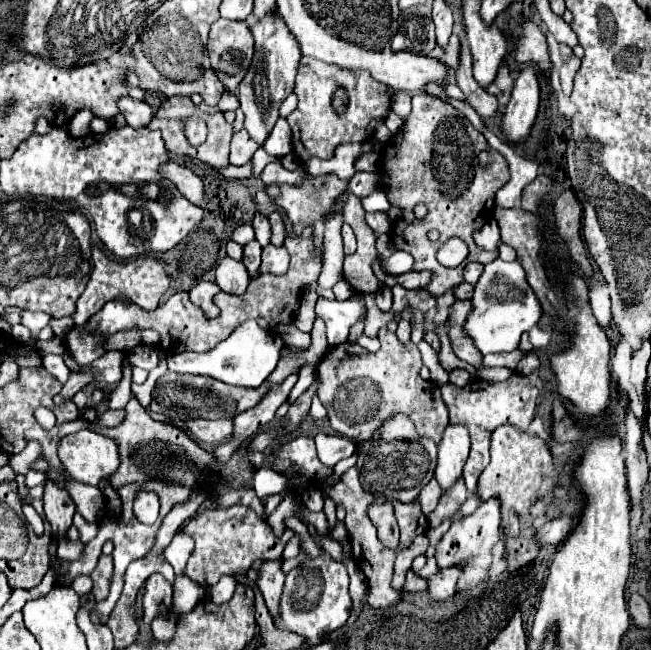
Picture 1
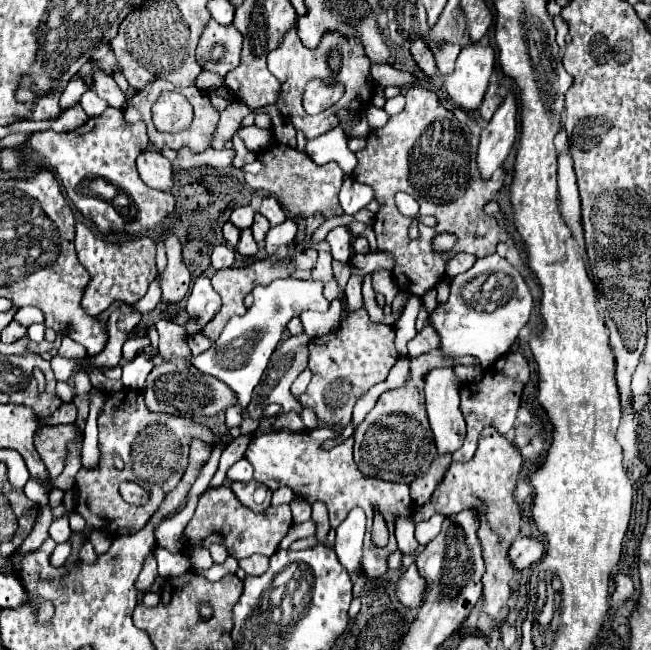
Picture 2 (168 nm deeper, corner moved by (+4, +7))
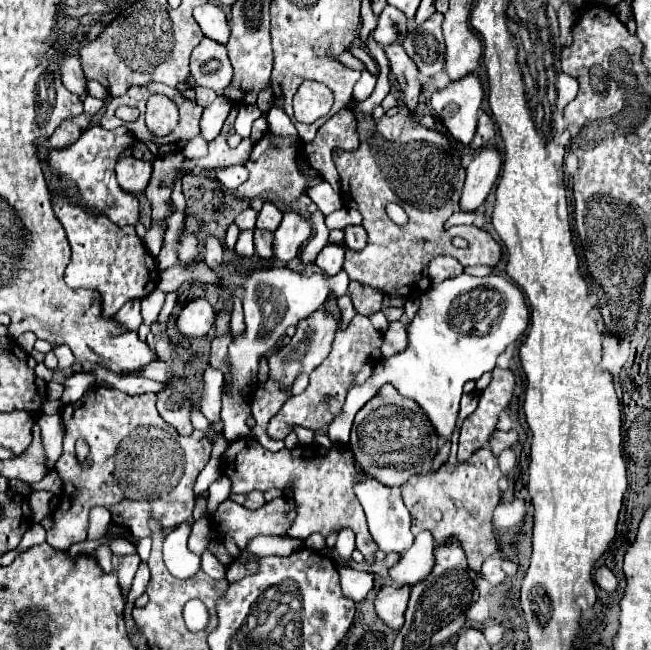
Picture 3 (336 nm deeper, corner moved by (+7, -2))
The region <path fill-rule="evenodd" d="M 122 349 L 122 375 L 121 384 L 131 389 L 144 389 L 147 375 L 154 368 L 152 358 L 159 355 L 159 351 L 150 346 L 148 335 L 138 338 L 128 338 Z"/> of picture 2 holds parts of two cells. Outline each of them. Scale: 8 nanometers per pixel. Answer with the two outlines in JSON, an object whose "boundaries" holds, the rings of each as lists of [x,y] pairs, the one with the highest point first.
{"boundaries":[[[[146,334],[141,338],[128,338],[128,340],[126,340],[123,344],[124,345],[121,347],[123,362],[130,362],[131,360],[134,360],[137,354],[150,346],[150,339]]],[[[149,346],[137,354],[134,360],[121,362],[121,384],[131,389],[143,390],[147,375],[154,368],[152,358],[157,357],[157,355],[159,355],[159,351]]]]}

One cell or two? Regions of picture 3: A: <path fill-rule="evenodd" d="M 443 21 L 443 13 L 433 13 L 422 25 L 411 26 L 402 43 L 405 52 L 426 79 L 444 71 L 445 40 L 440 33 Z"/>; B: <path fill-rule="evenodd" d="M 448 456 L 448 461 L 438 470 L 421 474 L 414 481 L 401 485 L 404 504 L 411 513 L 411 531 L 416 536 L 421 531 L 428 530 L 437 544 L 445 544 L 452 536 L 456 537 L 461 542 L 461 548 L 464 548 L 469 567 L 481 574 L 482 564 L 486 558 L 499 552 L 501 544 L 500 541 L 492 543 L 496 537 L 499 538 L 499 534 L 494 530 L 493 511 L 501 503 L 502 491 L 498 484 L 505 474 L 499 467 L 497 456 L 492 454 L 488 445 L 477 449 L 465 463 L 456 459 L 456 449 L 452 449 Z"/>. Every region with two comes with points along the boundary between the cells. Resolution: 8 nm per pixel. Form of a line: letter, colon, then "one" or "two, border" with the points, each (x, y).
A: one
B: one

